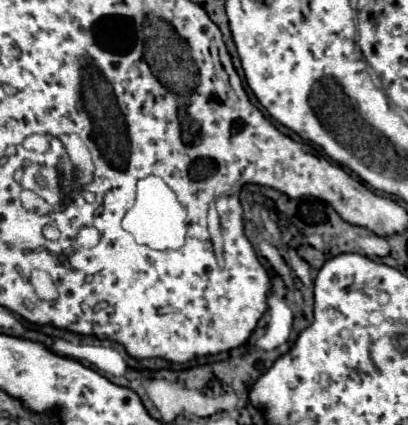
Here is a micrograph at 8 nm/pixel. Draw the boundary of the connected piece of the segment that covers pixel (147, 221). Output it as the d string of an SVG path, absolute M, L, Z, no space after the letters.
M150 175L140 178L136 182L134 206L124 215L120 230L126 230L128 234L132 234L136 244L140 244L140 246L148 246L152 250L163 252L164 250L179 250L184 246L186 234L188 234L184 223L188 223L187 212L189 209L185 204L179 202L179 195L160 176Z

